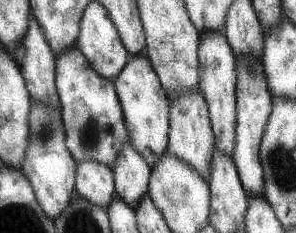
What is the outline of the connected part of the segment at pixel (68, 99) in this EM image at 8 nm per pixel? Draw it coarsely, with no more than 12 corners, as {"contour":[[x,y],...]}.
{"contour":[[76,46],[54,57],[75,162],[111,169],[128,140],[112,80]]}

